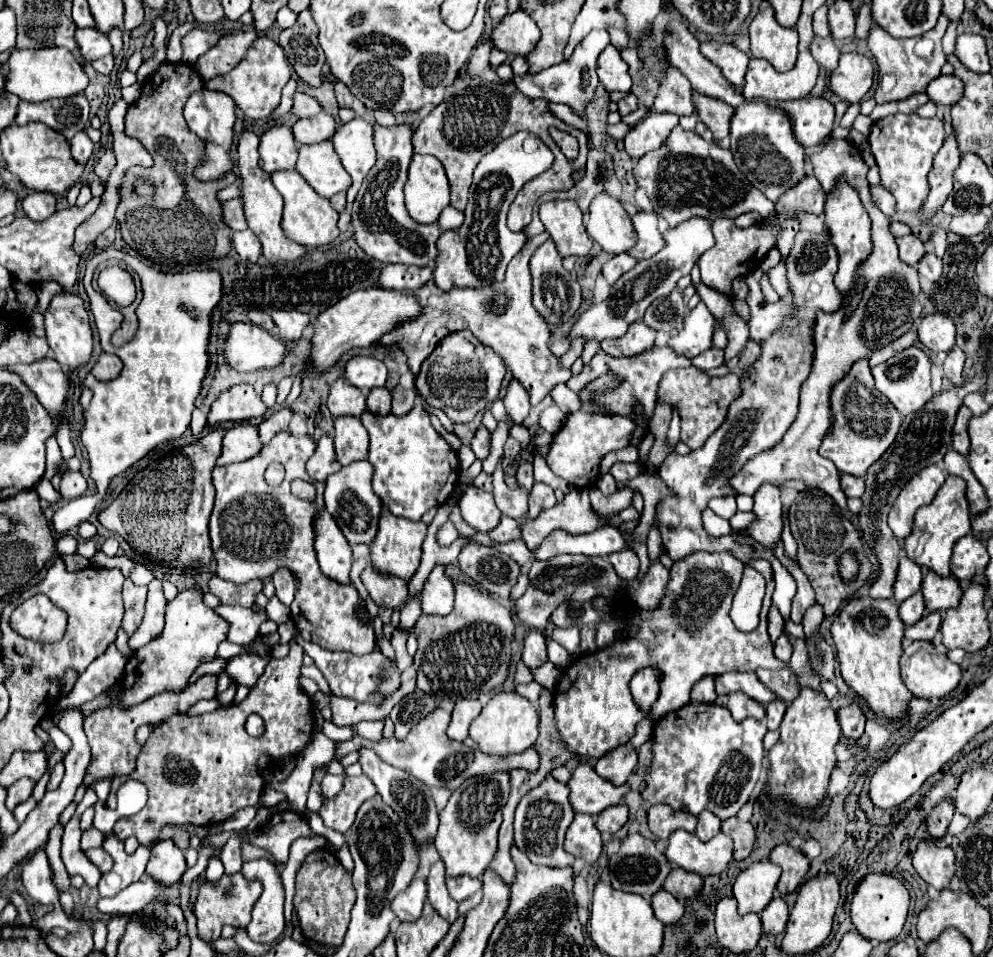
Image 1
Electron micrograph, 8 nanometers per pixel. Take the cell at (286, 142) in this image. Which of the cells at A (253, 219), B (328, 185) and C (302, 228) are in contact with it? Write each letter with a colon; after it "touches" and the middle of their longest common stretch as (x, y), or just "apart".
A: touches (259, 158)
B: touches (297, 157)
C: touches (282, 169)

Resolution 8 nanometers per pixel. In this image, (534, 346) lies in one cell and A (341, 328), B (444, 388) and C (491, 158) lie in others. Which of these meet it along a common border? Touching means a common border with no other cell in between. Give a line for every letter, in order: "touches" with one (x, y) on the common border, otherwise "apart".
A: touches (404, 320)
B: touches (481, 342)
C: touches (482, 286)

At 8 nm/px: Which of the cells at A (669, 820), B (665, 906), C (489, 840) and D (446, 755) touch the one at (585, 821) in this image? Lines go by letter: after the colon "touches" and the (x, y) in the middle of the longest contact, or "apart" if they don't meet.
A: apart
B: apart
C: apart
D: apart

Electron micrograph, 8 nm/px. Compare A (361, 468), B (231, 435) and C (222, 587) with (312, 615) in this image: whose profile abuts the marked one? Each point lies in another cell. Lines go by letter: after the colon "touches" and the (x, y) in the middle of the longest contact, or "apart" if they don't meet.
A: touches (324, 496)
B: touches (242, 460)
C: touches (236, 582)

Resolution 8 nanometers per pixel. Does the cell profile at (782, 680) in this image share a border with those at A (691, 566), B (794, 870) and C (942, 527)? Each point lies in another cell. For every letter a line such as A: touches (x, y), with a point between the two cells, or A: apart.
A: touches (770, 668)
B: apart
C: apart

